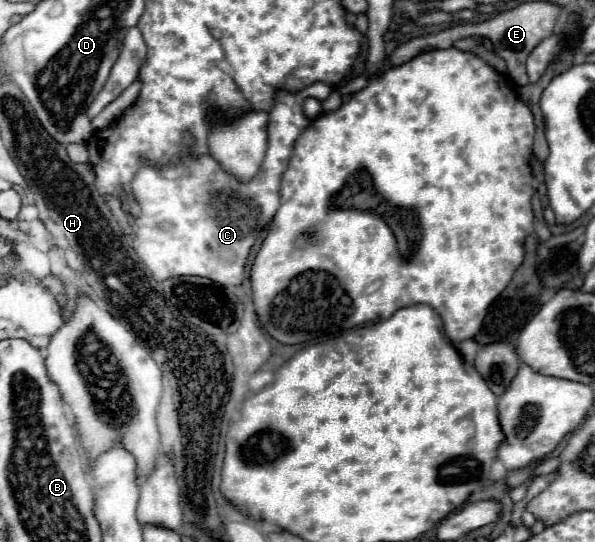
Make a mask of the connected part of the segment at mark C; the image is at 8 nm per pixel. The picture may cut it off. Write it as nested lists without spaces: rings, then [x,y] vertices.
[[[313,83],[307,89],[297,91],[295,95],[285,91],[279,91],[275,95],[275,105],[269,113],[269,147],[267,147],[261,171],[249,183],[241,183],[229,173],[225,173],[211,155],[199,157],[195,161],[185,159],[165,167],[143,165],[137,171],[131,189],[137,203],[141,205],[141,215],[133,223],[133,229],[135,229],[133,249],[149,267],[149,271],[153,273],[153,279],[165,281],[169,277],[197,275],[197,277],[213,279],[213,283],[221,283],[223,287],[241,285],[247,253],[255,241],[255,231],[259,231],[259,227],[265,227],[277,213],[281,175],[285,173],[285,167],[289,167],[289,159],[291,159],[291,151],[293,151],[293,143],[297,135],[309,125],[309,119],[303,115],[303,101],[307,97],[315,97],[323,101],[329,97],[329,93],[331,93],[331,87],[327,87],[325,83]]]

